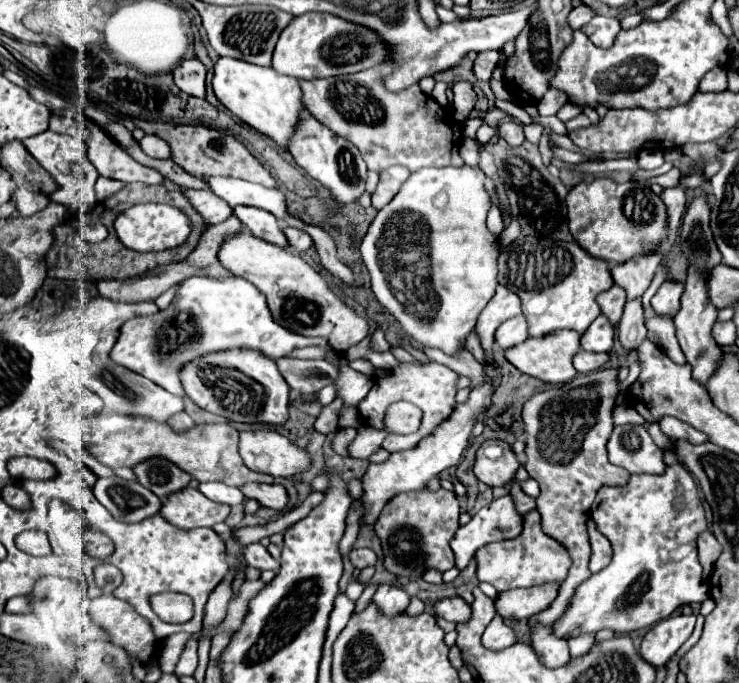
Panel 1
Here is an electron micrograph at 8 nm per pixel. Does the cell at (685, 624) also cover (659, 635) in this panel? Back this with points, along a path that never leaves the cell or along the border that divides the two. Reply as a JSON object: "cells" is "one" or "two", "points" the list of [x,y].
{"cells":"one","points":[[670,623]]}

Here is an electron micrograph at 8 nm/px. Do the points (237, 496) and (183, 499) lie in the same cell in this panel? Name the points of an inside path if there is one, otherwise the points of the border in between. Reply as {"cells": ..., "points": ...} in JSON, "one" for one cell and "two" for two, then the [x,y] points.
{"cells":"two","points":[[199,489],[200,492],[202,492],[202,494],[204,494],[204,496],[207,496],[210,500],[222,504],[228,504],[228,506],[231,507]]}

